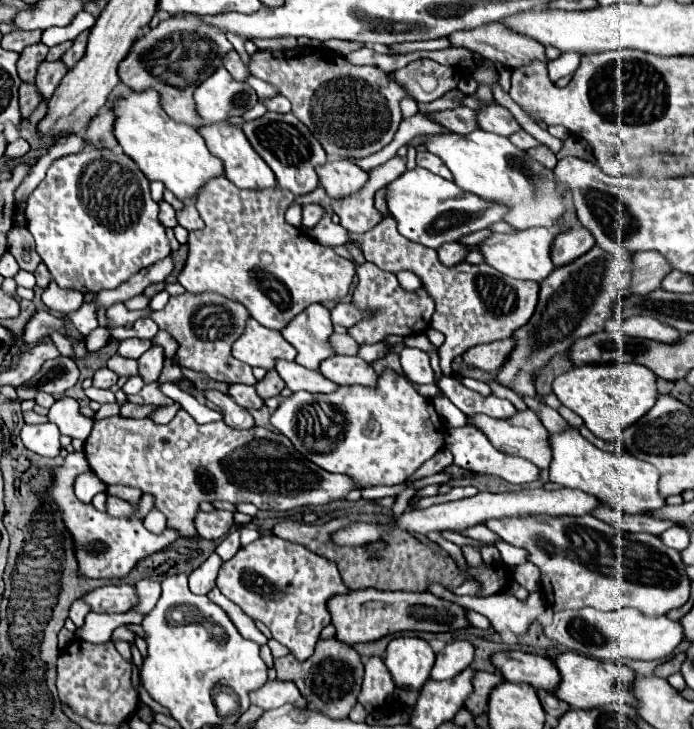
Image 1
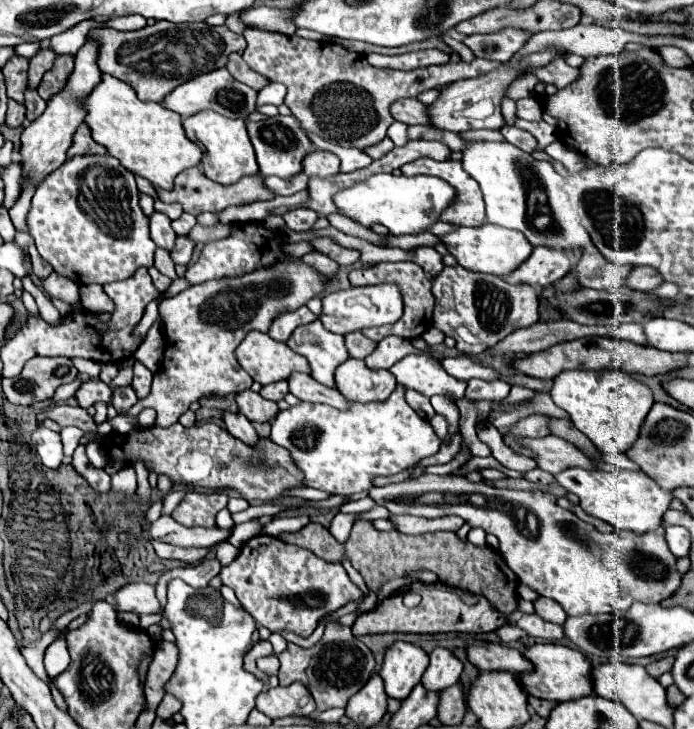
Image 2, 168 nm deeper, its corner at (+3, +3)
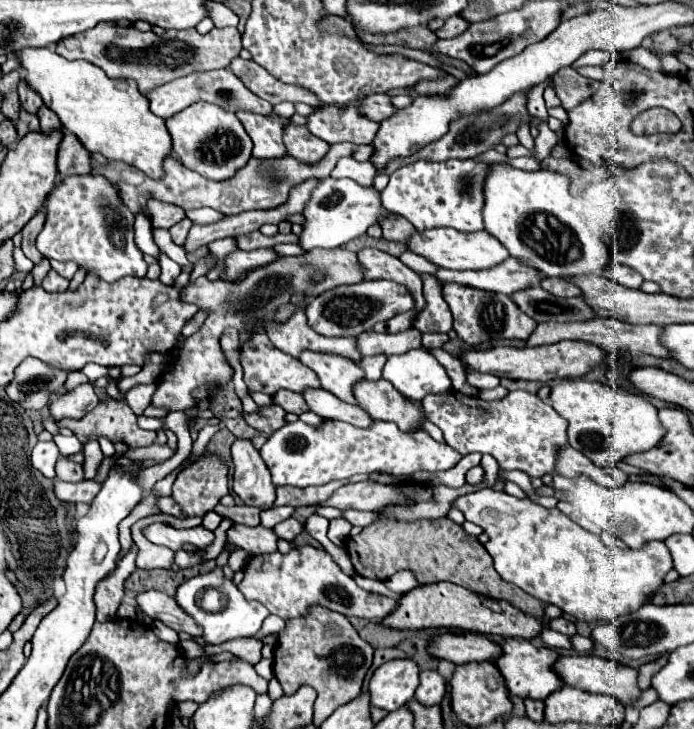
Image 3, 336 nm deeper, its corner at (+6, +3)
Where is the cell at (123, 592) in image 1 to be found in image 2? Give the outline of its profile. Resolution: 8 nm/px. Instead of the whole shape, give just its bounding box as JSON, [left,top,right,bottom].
[115,583,163,613]

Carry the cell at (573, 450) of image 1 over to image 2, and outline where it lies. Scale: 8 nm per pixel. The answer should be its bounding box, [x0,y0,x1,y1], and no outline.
[555,469,673,535]

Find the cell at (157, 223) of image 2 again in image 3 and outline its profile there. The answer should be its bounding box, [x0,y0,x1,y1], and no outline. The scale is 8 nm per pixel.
[158,251,180,285]

